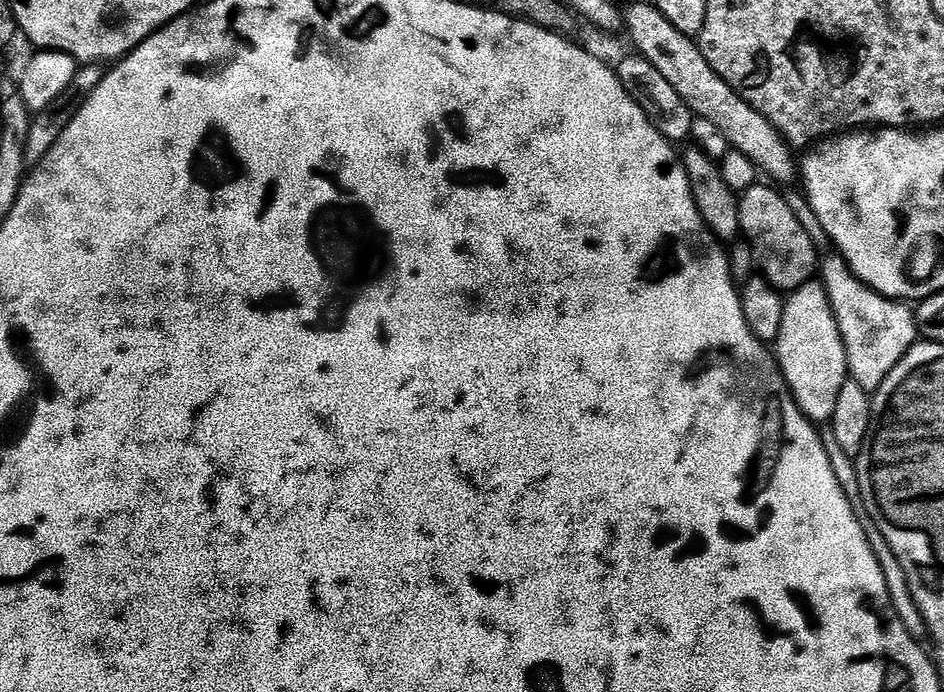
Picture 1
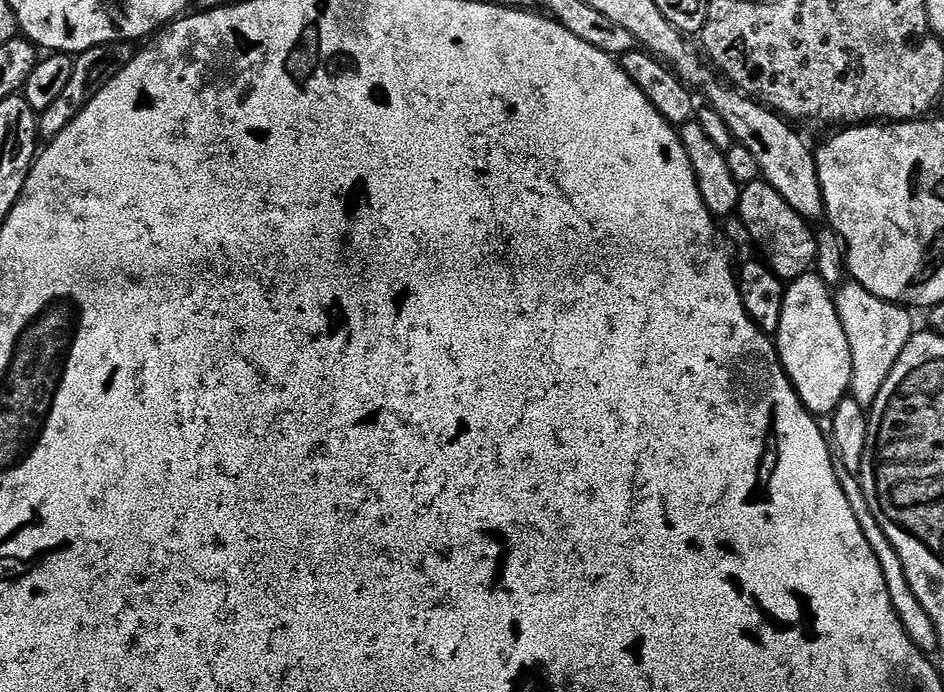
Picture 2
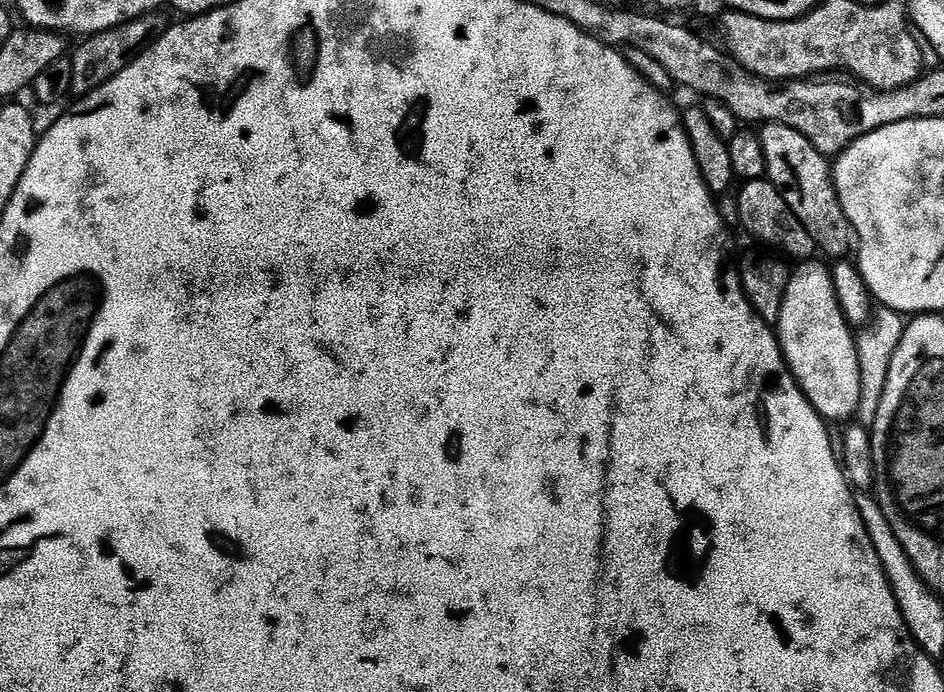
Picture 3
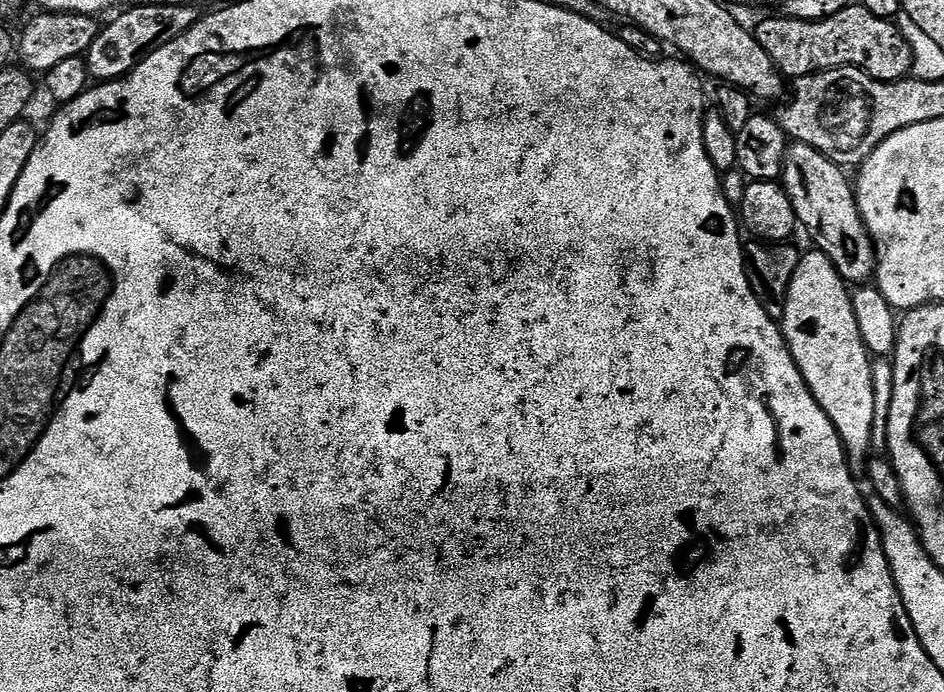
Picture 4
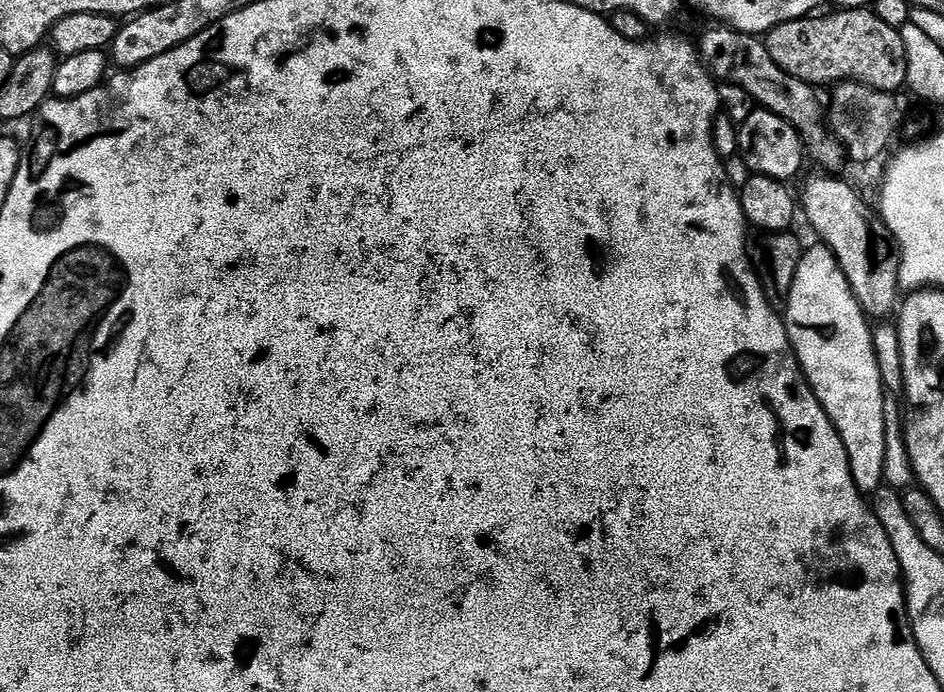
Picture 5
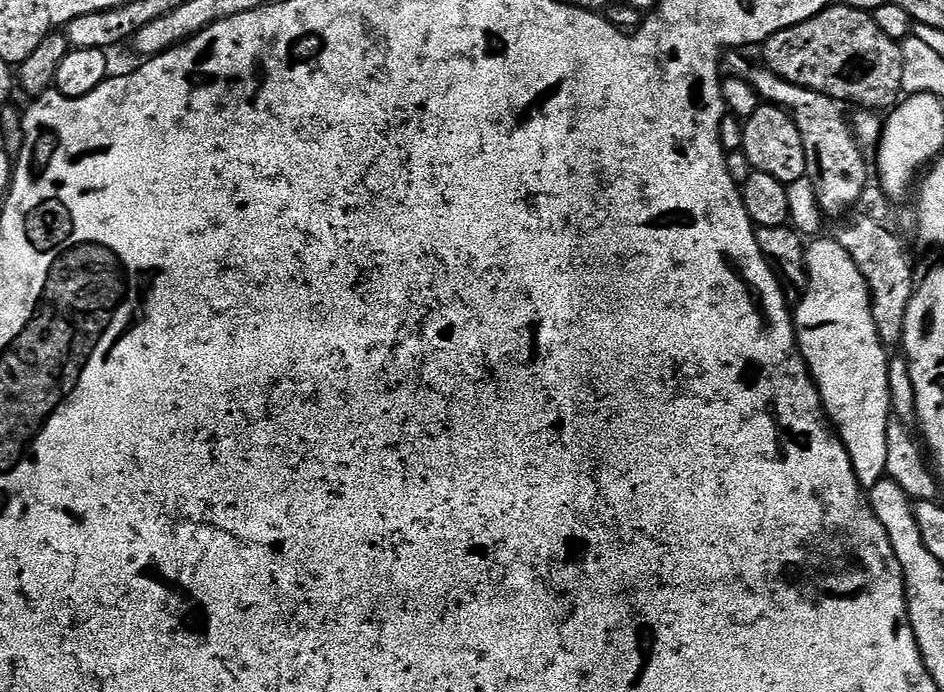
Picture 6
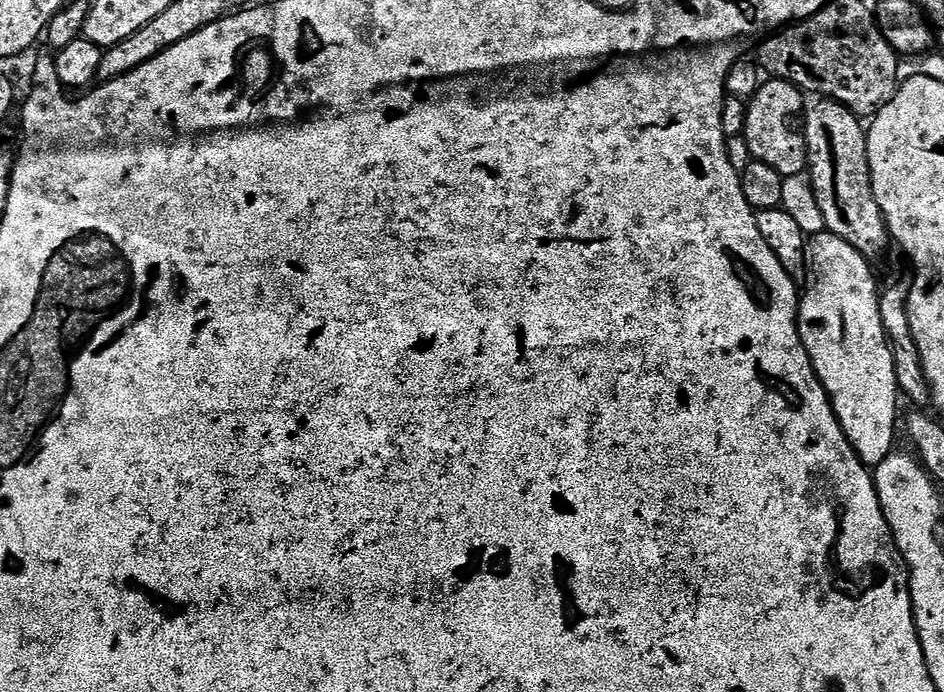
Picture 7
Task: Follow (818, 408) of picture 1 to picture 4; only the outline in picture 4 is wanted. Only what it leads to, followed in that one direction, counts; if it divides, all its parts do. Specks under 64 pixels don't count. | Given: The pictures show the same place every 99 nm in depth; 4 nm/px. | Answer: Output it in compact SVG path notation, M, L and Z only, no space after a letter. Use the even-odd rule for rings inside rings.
M819 250L805 251L798 262L798 270L794 270L794 278L790 282L790 290L786 298L786 310L782 321L784 341L788 344L790 354L808 383L808 389L814 394L818 406L830 418L836 427L836 433L844 444L849 465L853 473L865 471L866 461L872 449L871 428L874 426L874 382L872 381L873 357L859 333L858 320L855 318L852 295L849 285L838 274L834 262L825 252Z

